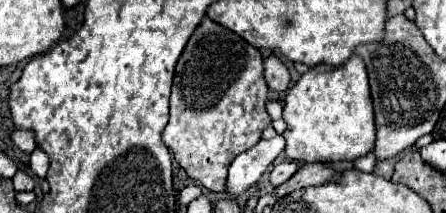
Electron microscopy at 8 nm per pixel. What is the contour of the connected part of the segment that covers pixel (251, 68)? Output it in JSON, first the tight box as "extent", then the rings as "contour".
{"extent":[162,17,272,193],"contour":[[[204,17],[176,63],[176,75],[170,97],[170,121],[162,133],[162,139],[190,179],[198,181],[202,187],[210,191],[224,193],[228,167],[234,161],[234,157],[254,147],[260,141],[262,131],[272,123],[270,115],[264,109],[266,99],[268,85],[264,81],[262,53],[250,43],[246,43],[240,35]]]}

